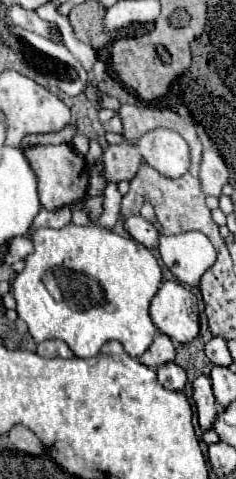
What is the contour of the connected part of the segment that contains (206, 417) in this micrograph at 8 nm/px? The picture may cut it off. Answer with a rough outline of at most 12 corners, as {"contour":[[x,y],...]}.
{"contour":[[209,376],[195,378],[193,400],[201,430],[217,416]]}

